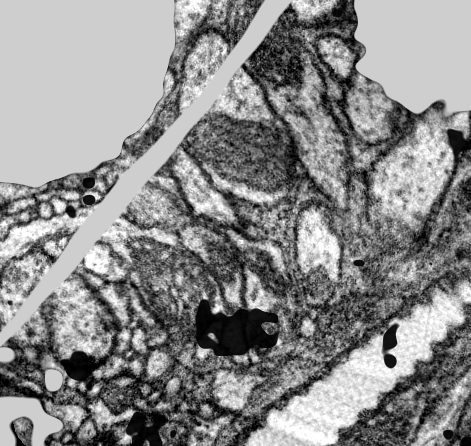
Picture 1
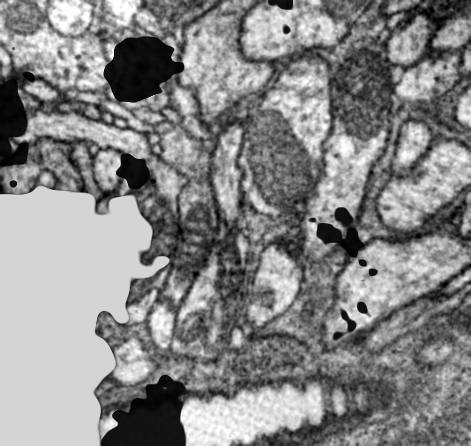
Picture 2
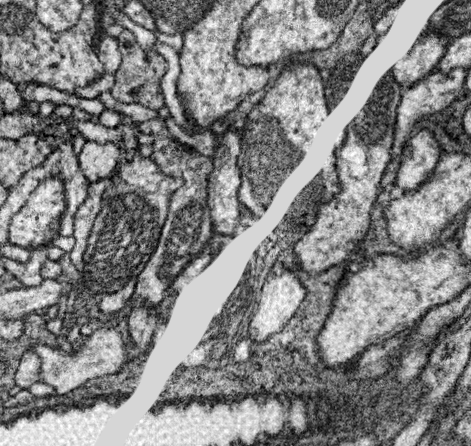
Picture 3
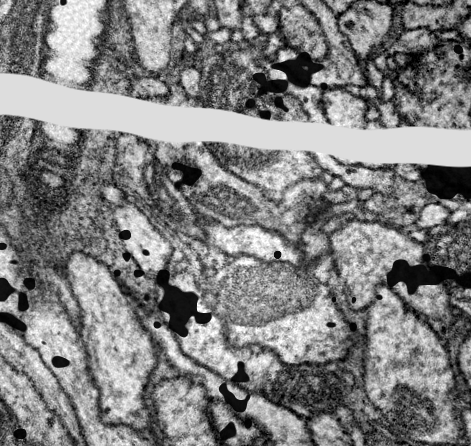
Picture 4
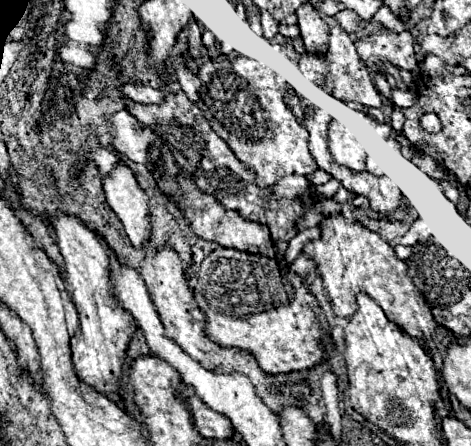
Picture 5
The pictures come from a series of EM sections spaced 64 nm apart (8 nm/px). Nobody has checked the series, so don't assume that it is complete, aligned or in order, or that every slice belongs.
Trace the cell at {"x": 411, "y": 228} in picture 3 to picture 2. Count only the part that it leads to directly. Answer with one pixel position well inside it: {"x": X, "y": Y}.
{"x": 407, "y": 202}

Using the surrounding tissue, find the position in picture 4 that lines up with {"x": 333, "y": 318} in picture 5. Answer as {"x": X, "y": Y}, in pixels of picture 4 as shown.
{"x": 347, "y": 309}

